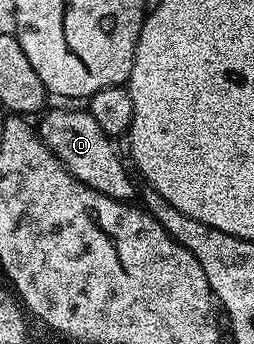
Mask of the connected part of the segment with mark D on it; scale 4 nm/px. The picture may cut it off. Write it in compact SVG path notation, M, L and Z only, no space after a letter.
M67 109L48 110L38 122L38 134L45 144L52 149L53 155L81 184L87 185L104 196L121 202L132 202L137 195L123 162L124 158L117 152L116 144L110 136L103 133L98 122L88 110L69 111Z

